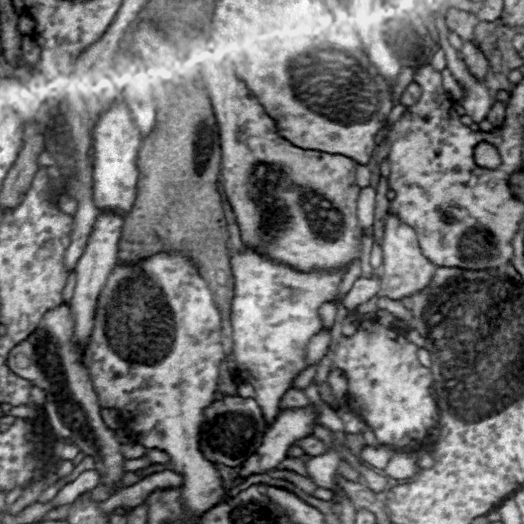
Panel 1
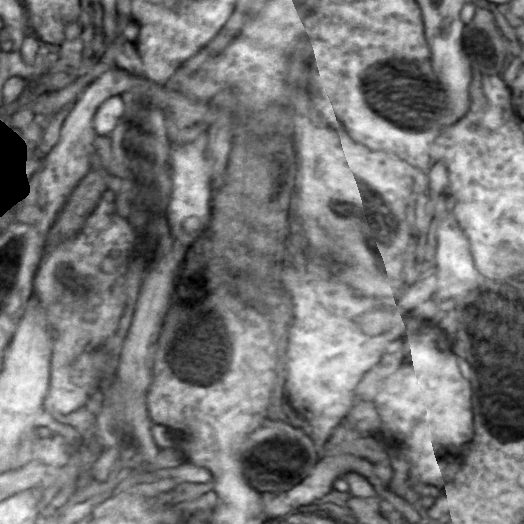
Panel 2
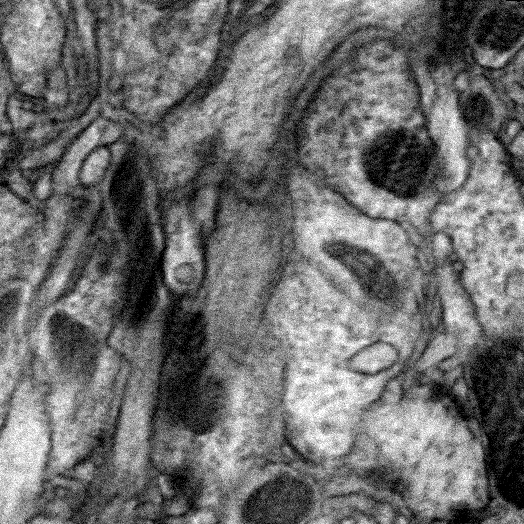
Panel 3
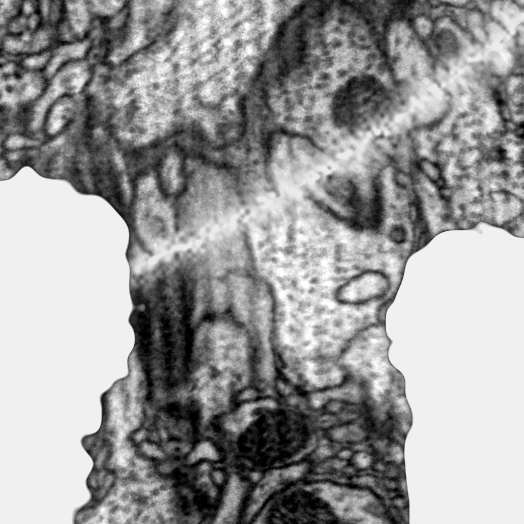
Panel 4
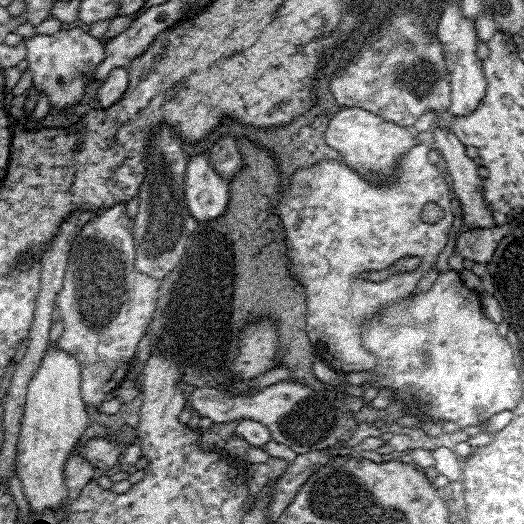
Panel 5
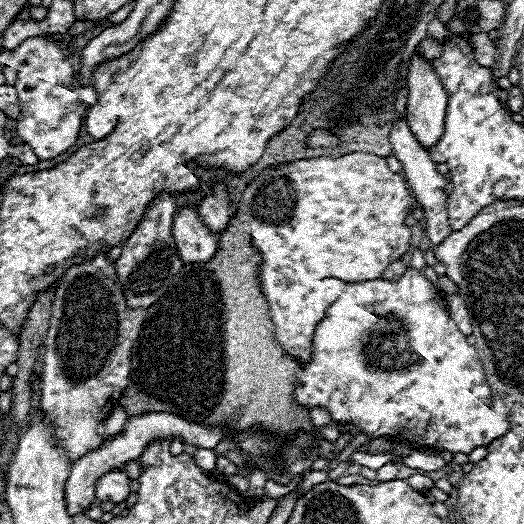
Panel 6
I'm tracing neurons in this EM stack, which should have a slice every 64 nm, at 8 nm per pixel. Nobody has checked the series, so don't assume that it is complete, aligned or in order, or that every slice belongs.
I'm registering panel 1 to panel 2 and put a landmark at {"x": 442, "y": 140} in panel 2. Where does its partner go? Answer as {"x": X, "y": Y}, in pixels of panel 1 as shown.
{"x": 378, "y": 130}

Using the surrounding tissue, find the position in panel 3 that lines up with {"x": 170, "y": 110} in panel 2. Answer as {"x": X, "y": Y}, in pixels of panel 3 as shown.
{"x": 158, "y": 158}

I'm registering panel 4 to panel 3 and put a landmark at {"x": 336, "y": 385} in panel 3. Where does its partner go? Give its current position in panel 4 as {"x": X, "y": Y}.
{"x": 327, "y": 316}

